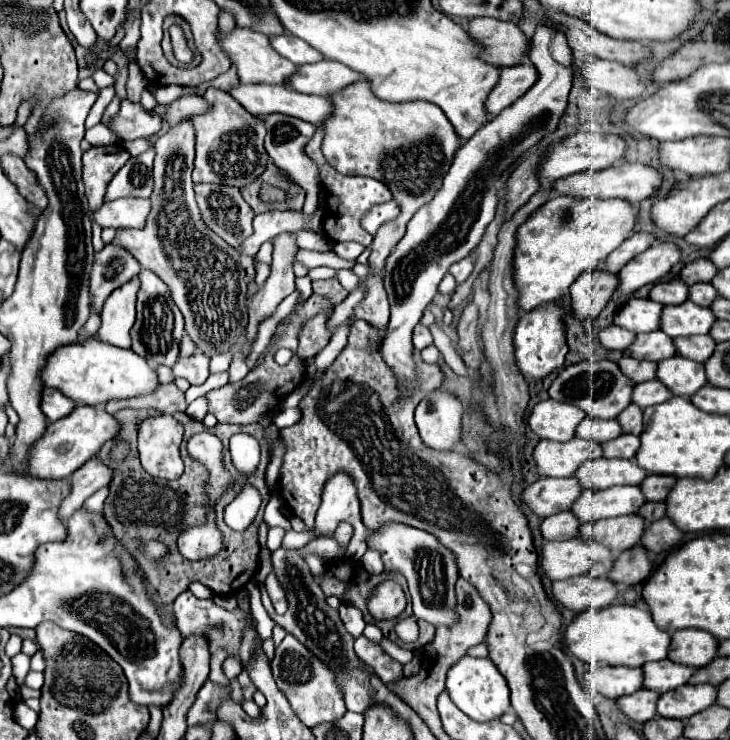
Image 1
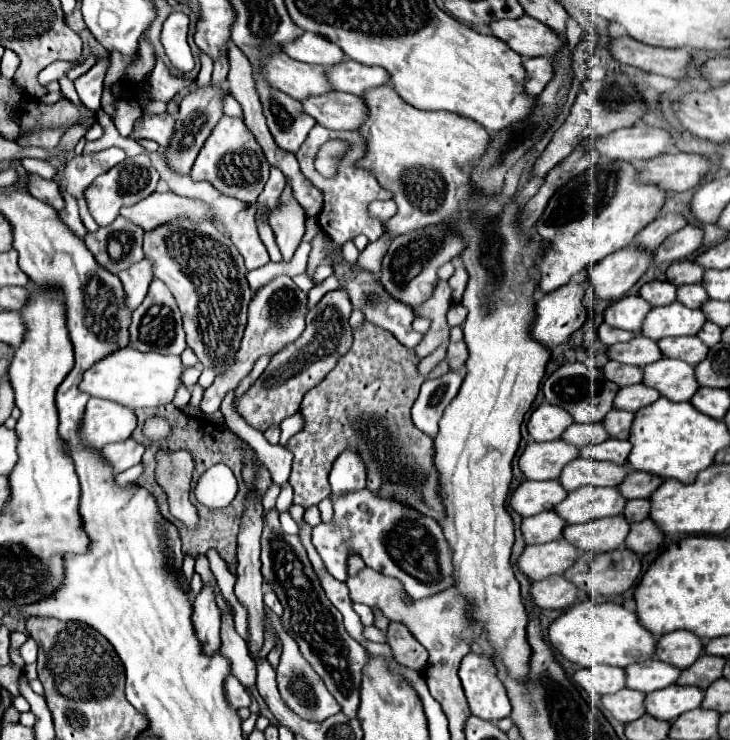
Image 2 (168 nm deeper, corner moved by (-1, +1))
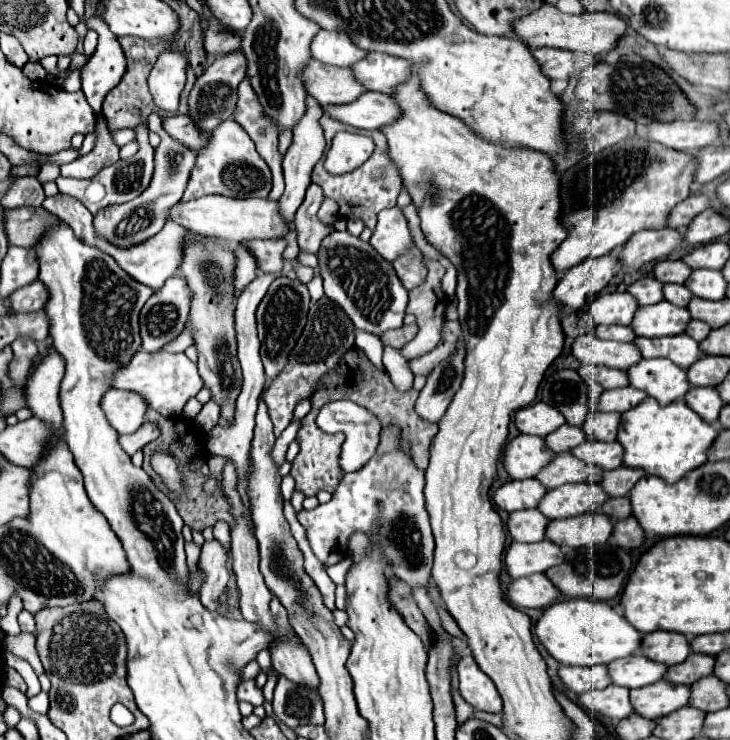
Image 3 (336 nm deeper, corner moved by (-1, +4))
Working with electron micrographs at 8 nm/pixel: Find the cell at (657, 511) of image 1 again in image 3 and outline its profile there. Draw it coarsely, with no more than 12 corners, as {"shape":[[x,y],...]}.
{"shape":[[609,498],[601,512],[613,522],[631,516],[629,498]]}

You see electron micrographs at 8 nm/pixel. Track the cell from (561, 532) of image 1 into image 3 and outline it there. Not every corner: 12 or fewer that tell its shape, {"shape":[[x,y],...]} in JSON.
{"shape":[[539,510],[509,514],[515,542],[539,542],[549,520]]}

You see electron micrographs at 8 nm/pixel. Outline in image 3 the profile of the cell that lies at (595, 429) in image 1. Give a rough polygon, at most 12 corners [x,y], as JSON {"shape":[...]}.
{"shape":[[563,424],[545,438],[555,454],[583,444],[585,432]]}

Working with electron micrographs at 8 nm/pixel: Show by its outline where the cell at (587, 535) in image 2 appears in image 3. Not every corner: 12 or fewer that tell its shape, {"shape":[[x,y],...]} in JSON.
{"shape":[[601,514],[551,520],[545,538],[557,546],[605,544],[613,522]]}

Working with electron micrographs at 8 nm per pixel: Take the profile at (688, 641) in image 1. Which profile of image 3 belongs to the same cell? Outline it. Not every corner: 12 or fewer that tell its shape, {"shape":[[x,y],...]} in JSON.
{"shape":[[679,632],[643,636],[641,654],[665,666],[685,662],[689,640]]}

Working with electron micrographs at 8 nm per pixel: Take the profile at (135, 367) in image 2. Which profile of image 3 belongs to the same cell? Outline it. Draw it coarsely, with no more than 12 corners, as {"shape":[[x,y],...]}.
{"shape":[[137,352],[115,374],[165,418],[203,380],[185,354]]}

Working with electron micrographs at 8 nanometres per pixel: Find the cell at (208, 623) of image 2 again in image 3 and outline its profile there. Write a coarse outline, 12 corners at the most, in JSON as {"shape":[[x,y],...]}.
{"shape":[[219,540],[203,544],[199,566],[205,572],[201,602],[217,610],[231,572]]}

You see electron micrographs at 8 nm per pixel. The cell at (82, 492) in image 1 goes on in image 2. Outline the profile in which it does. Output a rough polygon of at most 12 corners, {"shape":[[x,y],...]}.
{"shape":[[133,439],[105,445],[101,459],[113,475],[141,463],[143,445]]}

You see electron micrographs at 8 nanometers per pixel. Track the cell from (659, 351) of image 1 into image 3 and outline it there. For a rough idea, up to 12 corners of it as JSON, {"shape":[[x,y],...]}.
{"shape":[[579,336],[571,352],[581,364],[627,370],[641,360],[633,344]]}

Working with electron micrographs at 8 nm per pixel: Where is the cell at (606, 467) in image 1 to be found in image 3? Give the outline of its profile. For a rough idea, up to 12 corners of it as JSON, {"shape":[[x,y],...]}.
{"shape":[[563,452],[535,476],[545,488],[599,482],[601,468]]}

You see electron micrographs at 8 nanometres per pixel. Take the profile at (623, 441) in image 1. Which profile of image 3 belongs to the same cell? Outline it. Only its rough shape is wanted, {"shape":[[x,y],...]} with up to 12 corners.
{"shape":[[583,442],[571,454],[603,470],[623,464],[619,442]]}

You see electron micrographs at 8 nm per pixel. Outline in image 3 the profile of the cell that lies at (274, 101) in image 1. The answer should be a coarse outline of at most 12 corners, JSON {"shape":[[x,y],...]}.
{"shape":[[367,92],[351,104],[325,106],[339,122],[363,130],[401,114],[395,98]]}

